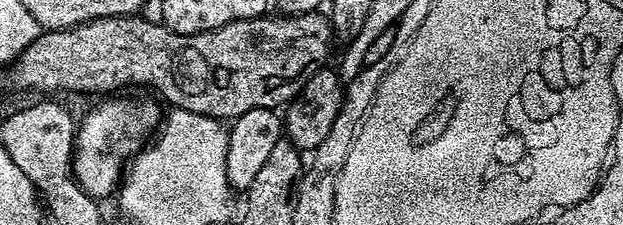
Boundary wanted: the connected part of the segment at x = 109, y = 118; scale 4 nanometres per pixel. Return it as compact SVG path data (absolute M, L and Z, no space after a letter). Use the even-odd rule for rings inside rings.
M111 96L99 100L95 107L78 123L75 142L71 155L71 174L80 188L96 200L104 200L116 193L125 167L131 159L148 145L149 139L156 133L161 122L160 103L139 98L130 102L123 96ZM107 101L108 102L103 102ZM148 137L148 138L147 138Z

